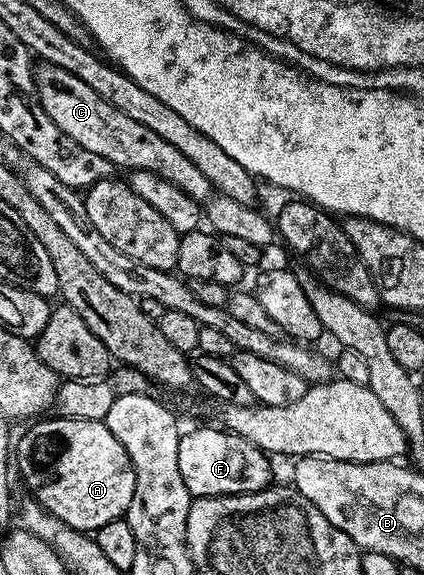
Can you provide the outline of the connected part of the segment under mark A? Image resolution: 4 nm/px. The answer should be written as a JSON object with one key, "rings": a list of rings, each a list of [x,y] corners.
{"rings":[[[61,417],[43,418],[34,421],[22,435],[22,440],[16,443],[16,471],[22,474],[29,494],[35,503],[52,513],[64,525],[73,531],[93,533],[99,531],[108,521],[123,518],[132,505],[132,493],[136,485],[134,470],[130,464],[128,453],[124,453],[124,445],[112,437],[105,422],[97,419],[64,419]]]}

